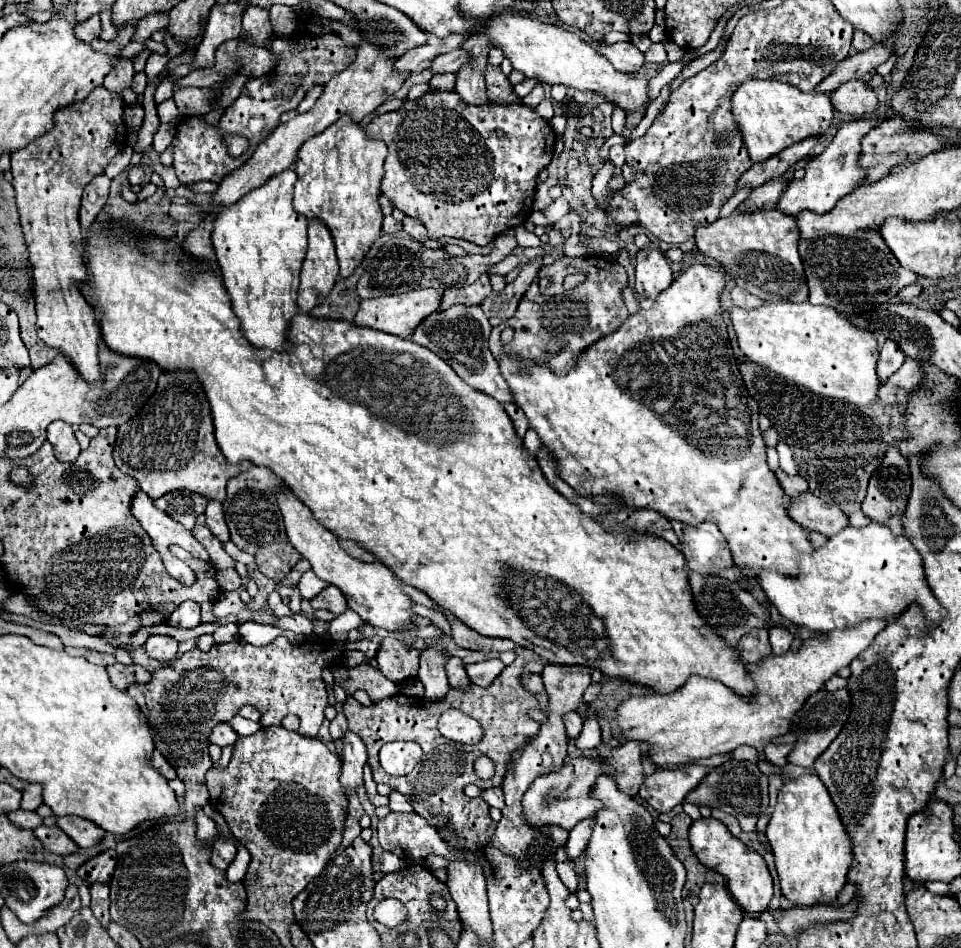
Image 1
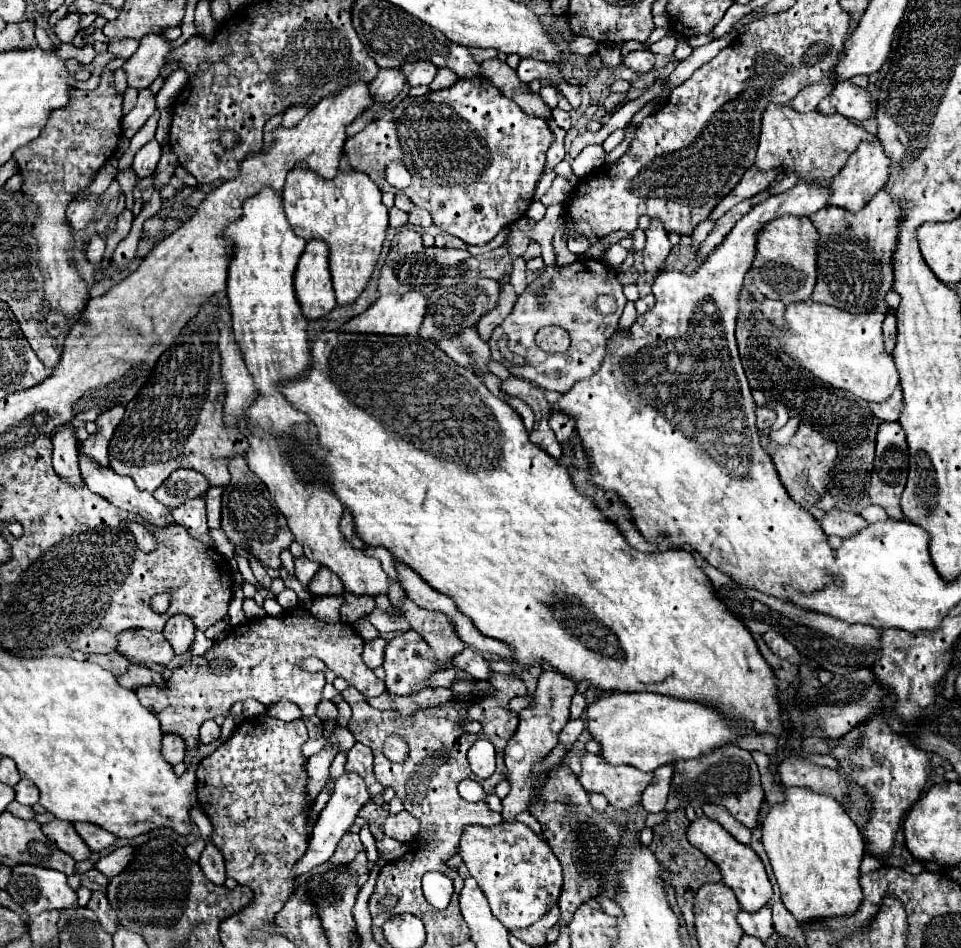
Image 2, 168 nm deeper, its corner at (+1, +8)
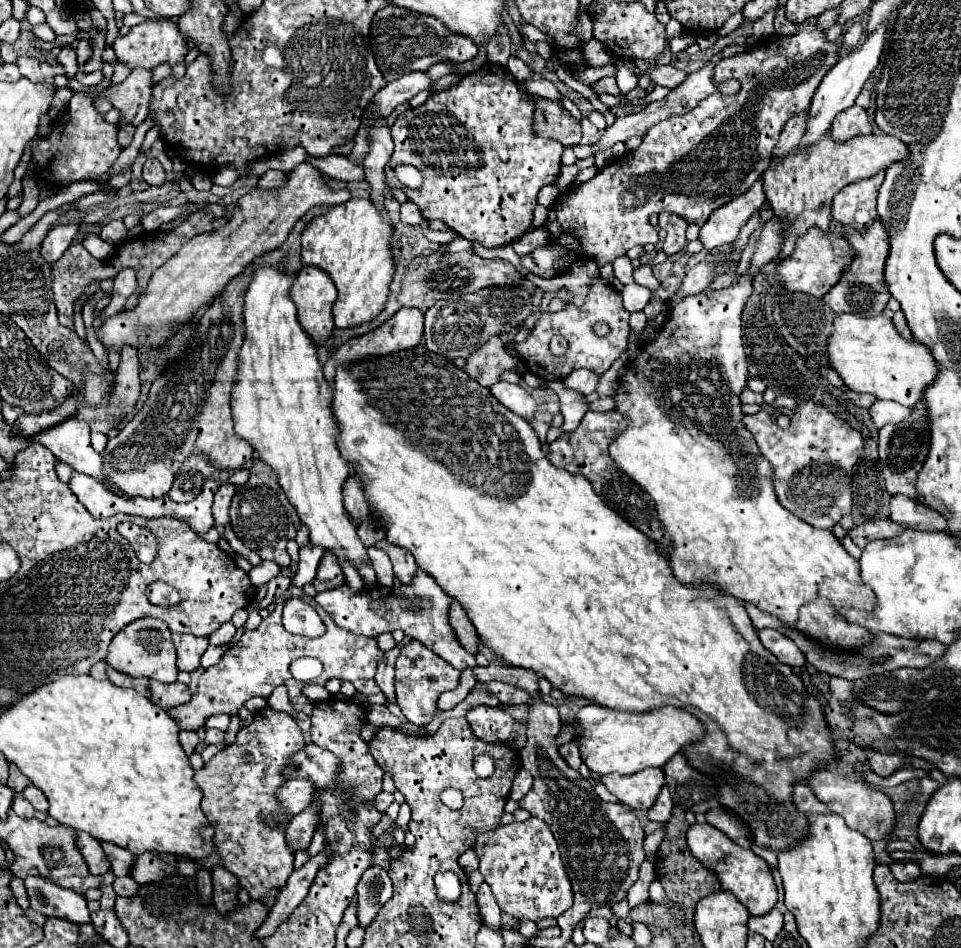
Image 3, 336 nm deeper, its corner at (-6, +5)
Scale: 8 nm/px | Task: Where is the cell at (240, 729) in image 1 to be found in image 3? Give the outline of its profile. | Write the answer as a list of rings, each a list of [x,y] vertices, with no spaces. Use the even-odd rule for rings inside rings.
[[[227,714],[212,715],[205,722],[206,728],[216,728],[222,731],[226,731],[230,722],[230,716]]]

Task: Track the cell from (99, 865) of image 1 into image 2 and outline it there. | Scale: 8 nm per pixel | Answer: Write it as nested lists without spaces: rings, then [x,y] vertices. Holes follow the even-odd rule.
[[[125,845],[121,849],[111,851],[109,855],[101,857],[97,863],[97,869],[105,875],[105,877],[115,877],[119,875],[119,871],[123,871],[123,867],[127,867],[127,863],[131,863],[131,855],[133,855],[133,847]]]

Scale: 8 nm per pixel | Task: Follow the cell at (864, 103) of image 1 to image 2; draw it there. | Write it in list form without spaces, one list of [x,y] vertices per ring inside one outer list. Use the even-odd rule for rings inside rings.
[[[851,81],[839,83],[827,99],[819,103],[819,107],[825,115],[839,113],[847,119],[863,121],[871,115],[871,95],[867,89],[855,87]]]

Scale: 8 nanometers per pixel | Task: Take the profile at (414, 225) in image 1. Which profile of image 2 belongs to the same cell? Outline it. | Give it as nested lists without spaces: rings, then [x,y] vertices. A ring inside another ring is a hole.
[[[413,207],[413,211],[409,213],[409,223],[411,223],[411,225],[419,225],[419,227],[429,227],[429,225],[433,225],[431,215],[429,215],[425,209],[419,209],[419,207]]]

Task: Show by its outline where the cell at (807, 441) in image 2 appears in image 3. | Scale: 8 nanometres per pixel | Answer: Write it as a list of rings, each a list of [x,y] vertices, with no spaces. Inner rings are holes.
[[[798,402],[798,410],[786,430],[780,430],[764,410],[752,416],[746,414],[742,422],[758,440],[762,456],[774,466],[774,488],[786,510],[814,528],[832,528],[844,514],[850,514],[850,474],[864,444],[858,430],[814,402]]]

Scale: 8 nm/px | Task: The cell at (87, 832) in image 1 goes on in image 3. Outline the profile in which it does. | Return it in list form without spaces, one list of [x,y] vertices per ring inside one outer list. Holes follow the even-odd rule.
[[[100,842],[100,844],[102,844],[102,848],[104,848],[104,852],[110,860],[110,866],[112,866],[114,874],[116,876],[128,876],[128,870],[130,870],[136,856],[130,850],[124,850],[116,844],[110,844],[110,842]]]

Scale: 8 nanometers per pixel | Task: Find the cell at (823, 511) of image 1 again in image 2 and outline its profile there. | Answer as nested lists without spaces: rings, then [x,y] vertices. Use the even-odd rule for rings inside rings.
[[[839,509],[825,513],[825,517],[819,519],[819,523],[827,535],[839,535],[841,539],[849,539],[851,535],[857,535],[863,527],[869,525],[865,519],[861,519],[861,515],[845,513]]]

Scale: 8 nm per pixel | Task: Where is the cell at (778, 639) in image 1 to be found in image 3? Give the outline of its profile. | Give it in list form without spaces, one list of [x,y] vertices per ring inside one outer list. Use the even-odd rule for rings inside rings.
[[[760,630],[758,632],[760,642],[764,644],[766,650],[770,650],[782,664],[788,664],[792,668],[800,668],[806,664],[806,656],[798,650],[798,646],[784,634],[776,632],[776,630]]]

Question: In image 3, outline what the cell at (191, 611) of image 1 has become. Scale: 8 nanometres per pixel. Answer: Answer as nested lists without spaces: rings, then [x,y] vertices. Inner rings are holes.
[[[172,634],[178,654],[178,670],[192,672],[200,666],[200,654],[208,648],[208,638],[194,634]]]

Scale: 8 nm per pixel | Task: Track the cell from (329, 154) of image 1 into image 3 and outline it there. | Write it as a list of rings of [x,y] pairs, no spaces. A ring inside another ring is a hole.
[[[350,198],[346,204],[332,206],[320,216],[314,216],[302,232],[302,262],[318,266],[330,274],[338,288],[338,300],[334,302],[334,324],[338,328],[358,326],[362,322],[370,322],[386,304],[388,286],[394,274],[392,250],[390,250],[392,222],[386,208],[378,208],[370,198]]]

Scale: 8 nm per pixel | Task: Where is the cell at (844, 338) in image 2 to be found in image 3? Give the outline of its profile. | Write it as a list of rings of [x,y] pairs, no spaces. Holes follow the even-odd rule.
[[[838,314],[834,318],[834,332],[828,336],[826,342],[826,356],[830,360],[830,366],[840,374],[844,386],[852,392],[868,392],[876,396],[878,400],[894,400],[902,406],[916,406],[922,396],[922,386],[930,384],[934,380],[934,358],[930,358],[930,352],[926,346],[914,342],[914,340],[904,340],[890,318],[886,316],[872,316],[872,318],[862,318],[856,314]]]

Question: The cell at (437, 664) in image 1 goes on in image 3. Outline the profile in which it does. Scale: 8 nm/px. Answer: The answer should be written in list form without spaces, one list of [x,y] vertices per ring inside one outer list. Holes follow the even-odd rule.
[[[452,602],[450,610],[448,610],[448,616],[450,616],[450,626],[458,638],[458,642],[462,644],[464,650],[476,654],[478,652],[478,634],[476,634],[476,628],[474,624],[468,620],[466,612],[462,610],[462,606],[458,602]]]

